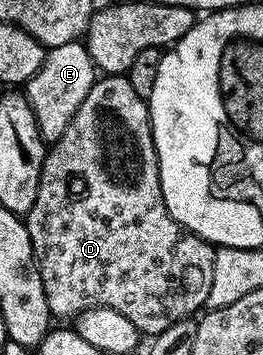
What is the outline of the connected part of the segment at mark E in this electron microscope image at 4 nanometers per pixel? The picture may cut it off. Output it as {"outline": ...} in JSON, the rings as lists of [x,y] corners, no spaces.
{"outline":[[[82,40],[64,42],[64,46],[47,51],[44,66],[40,66],[24,86],[26,101],[36,114],[36,126],[43,140],[53,142],[68,130],[72,118],[76,118],[76,110],[80,110],[80,102],[88,98],[88,90],[92,90],[95,79],[95,66]]]}

